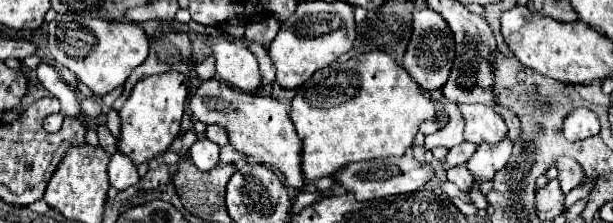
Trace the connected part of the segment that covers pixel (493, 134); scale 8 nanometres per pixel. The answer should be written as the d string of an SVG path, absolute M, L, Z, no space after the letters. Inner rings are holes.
M460 105L460 111L466 119L466 129L464 129L464 139L472 141L476 145L488 141L488 143L496 143L498 139L502 139L502 135L508 133L504 119L492 111L492 107L488 105Z

